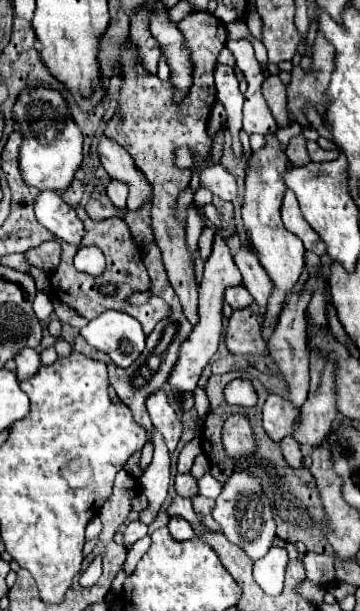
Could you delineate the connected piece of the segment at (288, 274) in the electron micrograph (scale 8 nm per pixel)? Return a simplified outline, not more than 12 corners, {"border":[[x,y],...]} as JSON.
{"border":[[275,135],[245,169],[243,223],[269,273],[275,327],[305,247],[281,221],[287,155]]}

